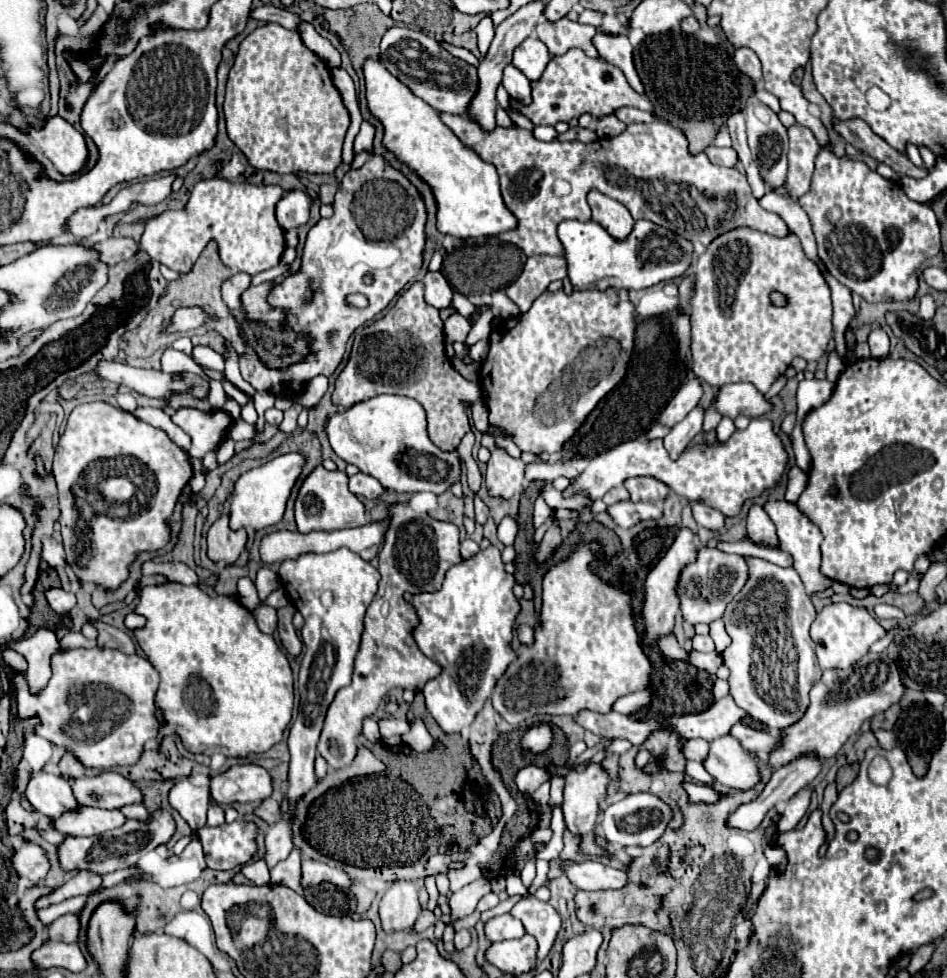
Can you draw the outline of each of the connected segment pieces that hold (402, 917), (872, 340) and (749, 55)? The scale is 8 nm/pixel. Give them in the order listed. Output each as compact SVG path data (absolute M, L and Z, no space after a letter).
M395 881L379 903L379 917L383 931L395 933L413 927L421 913L413 881Z
M877 328L869 333L867 343L870 347L871 357L881 359L887 357L890 352L890 340L886 332L881 328Z
M737 49L735 51L735 65L737 69L751 77L753 83L761 83L763 81L763 73L761 73L761 61L757 59L757 55L751 49Z

